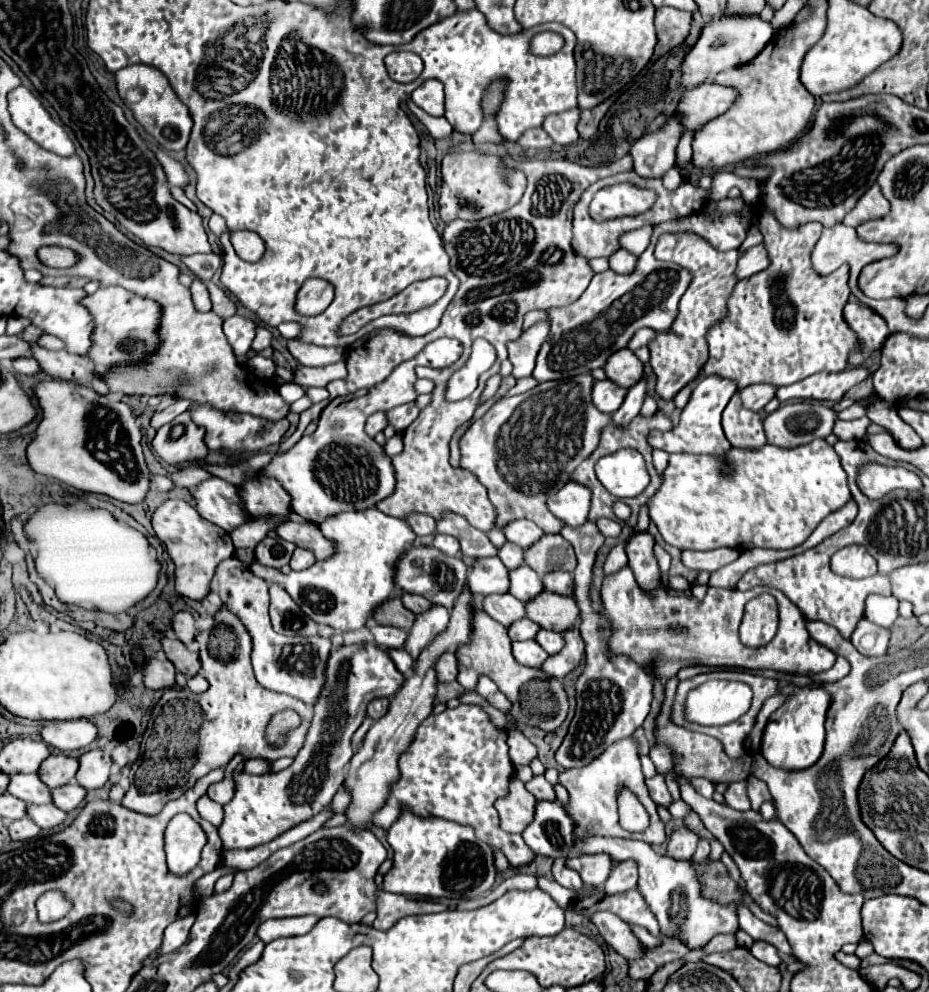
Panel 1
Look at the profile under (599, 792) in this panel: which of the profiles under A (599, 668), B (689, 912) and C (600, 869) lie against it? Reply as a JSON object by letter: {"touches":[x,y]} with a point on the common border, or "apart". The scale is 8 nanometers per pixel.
{"A":{"touches":[597,756]},"B":{"touches":[613,836]},"C":"apart"}

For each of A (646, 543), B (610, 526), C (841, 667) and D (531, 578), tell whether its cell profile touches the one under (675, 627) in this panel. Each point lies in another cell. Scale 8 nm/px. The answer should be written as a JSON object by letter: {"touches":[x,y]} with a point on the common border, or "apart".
{"A":{"touches":[637,582]},"B":"apart","C":{"touches":[826,669]},"D":"apart"}

